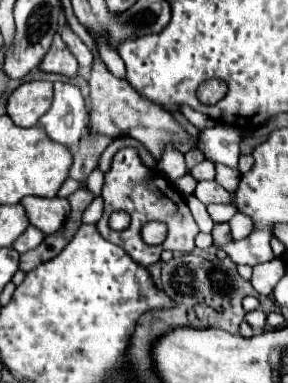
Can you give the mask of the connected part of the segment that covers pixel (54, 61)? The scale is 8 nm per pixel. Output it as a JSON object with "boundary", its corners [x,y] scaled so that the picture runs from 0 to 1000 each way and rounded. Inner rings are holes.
{"boundary":[[[194,86],[181,123],[167,133],[167,144],[153,149],[146,185],[174,185],[174,191],[208,191],[229,201],[264,201],[271,196],[271,159],[257,154],[250,133],[229,123],[229,112],[215,112],[215,97]]]}

